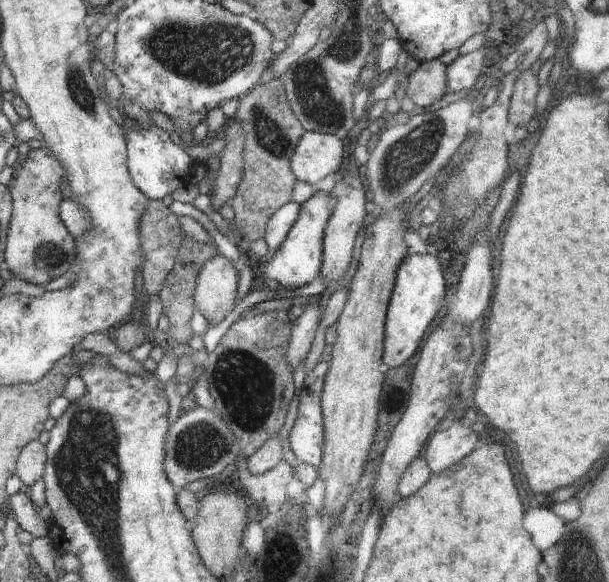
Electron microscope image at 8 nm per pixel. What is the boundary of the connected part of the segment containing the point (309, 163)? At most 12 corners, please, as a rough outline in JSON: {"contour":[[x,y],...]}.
{"contour":[[308,131],[290,168],[297,182],[333,177],[343,137]]}

